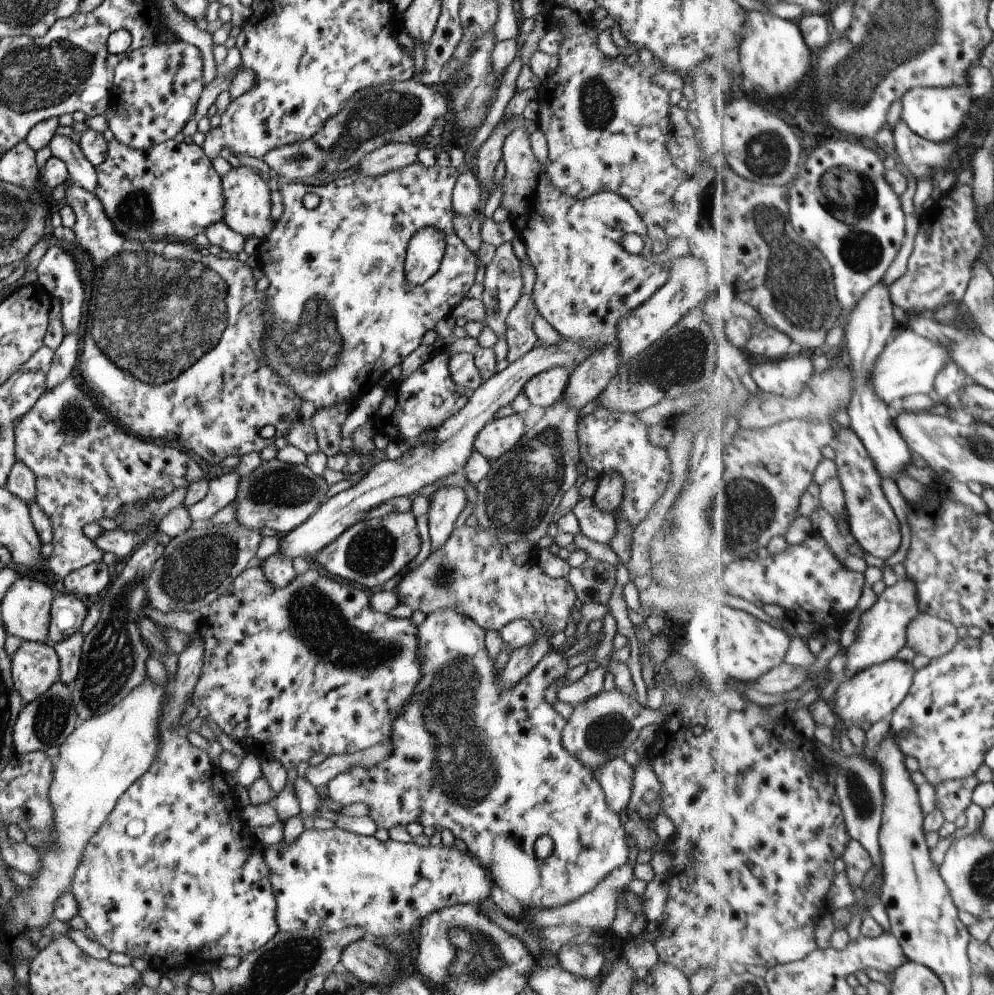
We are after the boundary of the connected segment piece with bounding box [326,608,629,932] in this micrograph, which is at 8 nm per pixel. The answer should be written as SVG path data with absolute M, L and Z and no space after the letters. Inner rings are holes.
M443 608L439 612L425 615L424 620L417 626L417 650L415 652L417 652L417 658L419 659L421 678L419 678L417 686L413 688L413 694L411 694L409 702L403 704L401 712L391 722L391 734L389 736L391 752L389 752L389 756L385 760L381 760L377 766L371 766L371 768L353 766L353 768L337 774L337 776L333 777L333 780L329 780L326 784L327 796L333 804L338 804L341 807L355 804L355 802L366 805L368 807L369 818L373 820L375 826L385 828L385 830L390 830L400 825L406 826L411 822L421 824L422 828L425 828L425 826L437 826L438 828L439 826L443 830L449 830L454 838L461 840L465 844L466 851L470 852L471 856L477 860L477 864L483 866L489 872L489 878L491 878L489 900L505 913L507 919L519 922L525 928L537 932L540 928L529 924L529 920L527 920L527 909L539 910L541 908L541 910L545 910L545 908L557 908L558 906L565 906L565 904L577 900L583 894L587 894L614 868L627 864L627 856L629 856L627 834L622 827L622 819L605 804L603 793L594 777L594 773L591 770L587 770L579 760L575 760L563 748L560 741L560 734L561 729L565 726L566 719L561 714L557 714L553 710L552 705L546 703L543 699L545 689L549 684L560 676L565 676L569 670L567 667L567 653L561 654L553 650L547 651L532 670L527 672L527 676L521 678L517 684L513 684L513 688L499 690L499 686L497 686L499 671L497 672L493 668L494 659L487 656L484 630L479 628L473 620L469 620L467 616L463 616L463 614L459 614L457 610L451 610L451 608ZM539 836L549 836L553 842L551 854L543 858L543 860L537 860L537 857L533 854L533 842ZM507 842L513 844L513 848L517 848L517 852L521 852L523 856L527 856L527 860L531 864L529 870L525 870L523 864L517 864L517 866L513 864L513 860L521 860L523 856L513 854L511 860L509 860L509 856L507 856Z

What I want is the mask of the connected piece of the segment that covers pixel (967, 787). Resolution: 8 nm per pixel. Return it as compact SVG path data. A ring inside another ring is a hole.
M977 776L963 780L948 780L935 786L936 806L944 814L947 822L953 823L959 814L966 814L966 810L973 804L973 795L978 786Z

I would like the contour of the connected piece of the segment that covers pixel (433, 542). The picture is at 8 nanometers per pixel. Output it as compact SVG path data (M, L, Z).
M440 486L428 496L425 511L431 550L437 550L449 538L465 502L465 492L459 486Z

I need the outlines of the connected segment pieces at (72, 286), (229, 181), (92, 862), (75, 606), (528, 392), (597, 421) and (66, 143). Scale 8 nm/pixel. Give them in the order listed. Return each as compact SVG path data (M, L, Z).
M59 246L49 247L34 268L38 283L55 298L61 307L61 327L64 334L76 334L79 326L83 287L73 256Z
M242 165L231 167L227 174L220 177L221 194L223 194L223 221L233 232L239 236L256 237L257 240L267 236L273 228L274 222L270 218L269 188L267 182L261 180L256 168Z
M199 629L190 634L191 642L183 648L183 652L177 655L176 671L165 683L165 700L161 704L161 720L157 724L159 732L159 744L157 744L157 754L153 758L149 768L141 775L125 792L117 799L113 810L105 819L105 822L99 826L97 832L87 840L85 850L81 852L77 870L71 878L70 892L75 896L77 902L77 915L83 918L87 928L86 933L99 942L108 952L121 952L130 958L141 958L147 962L147 966L152 969L158 969L164 975L171 968L192 969L204 964L217 963L225 956L237 956L242 959L249 954L261 948L268 940L271 940L278 931L275 924L275 900L272 897L271 883L268 879L268 870L264 863L263 851L253 852L253 844L258 842L252 834L243 834L243 832L233 832L235 816L225 816L225 812L233 809L233 794L231 788L225 783L223 772L215 765L211 764L205 751L192 746L185 736L178 735L180 718L186 706L191 704L191 694L193 688L199 680L200 668L203 658L203 639L200 637Z
M59 593L50 602L46 645L54 645L79 631L87 608L77 595Z
M561 366L547 368L528 379L522 391L533 406L541 406L541 408L551 406L562 397L569 373L569 370Z
M597 407L585 418L577 421L576 433L580 461L586 469L597 472L596 480L607 472L615 472L621 476L625 492L617 508L617 518L627 520L634 529L665 490L671 472L666 450L651 446L648 426L630 412L609 412L605 408Z
M54 133L47 147L49 147L53 157L58 158L65 164L68 178L73 180L73 184L93 193L95 184L97 184L95 169L85 160L79 145L73 143L65 135Z

